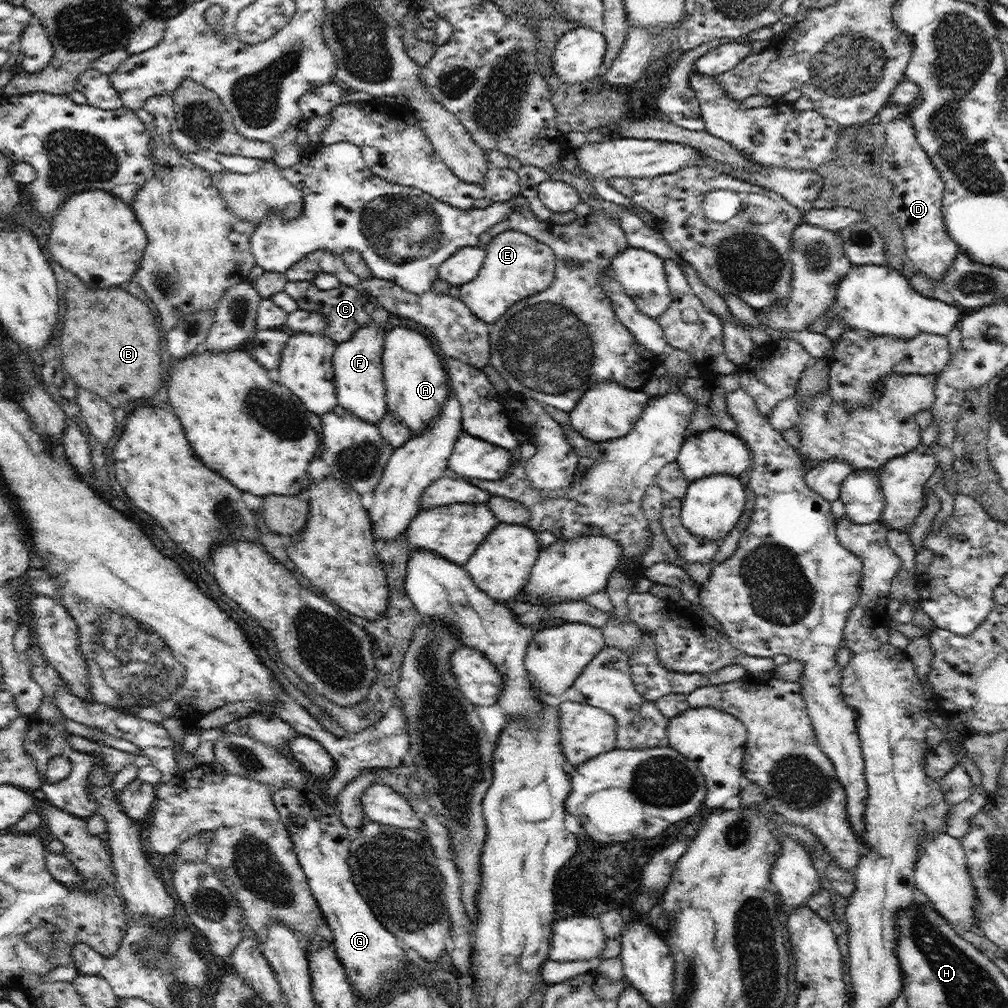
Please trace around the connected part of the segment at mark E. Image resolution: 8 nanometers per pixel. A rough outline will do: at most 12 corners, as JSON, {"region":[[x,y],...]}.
{"region":[[518,231],[484,246],[459,298],[486,325],[545,291],[555,252]]}

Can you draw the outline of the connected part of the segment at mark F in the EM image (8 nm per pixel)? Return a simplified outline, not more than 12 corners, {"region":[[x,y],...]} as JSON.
{"region":[[361,326],[332,360],[338,405],[376,424],[388,412],[385,326]]}

